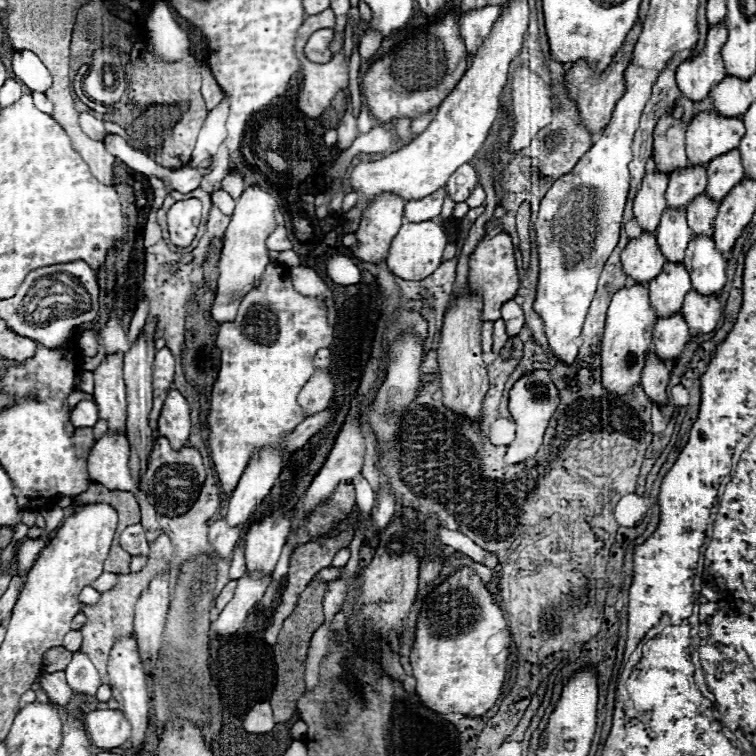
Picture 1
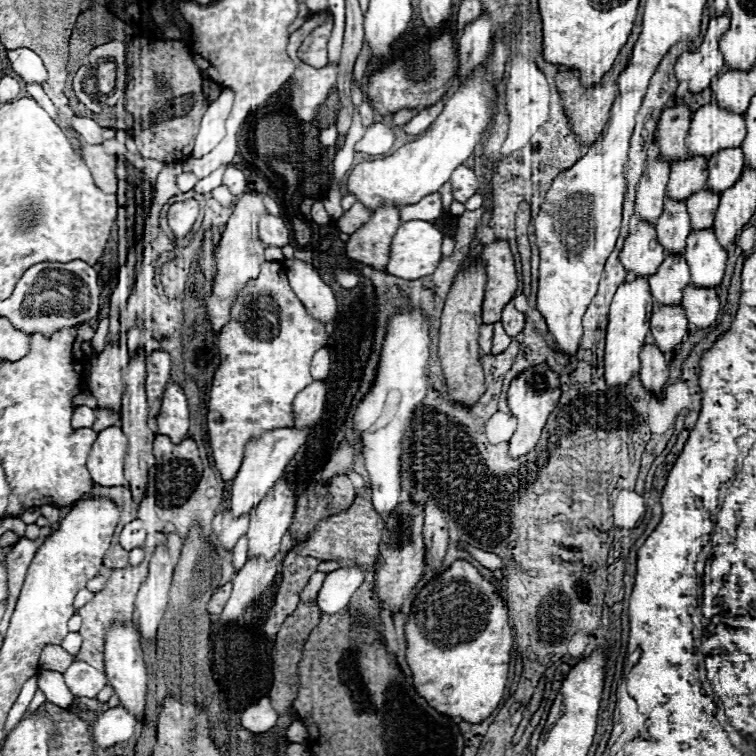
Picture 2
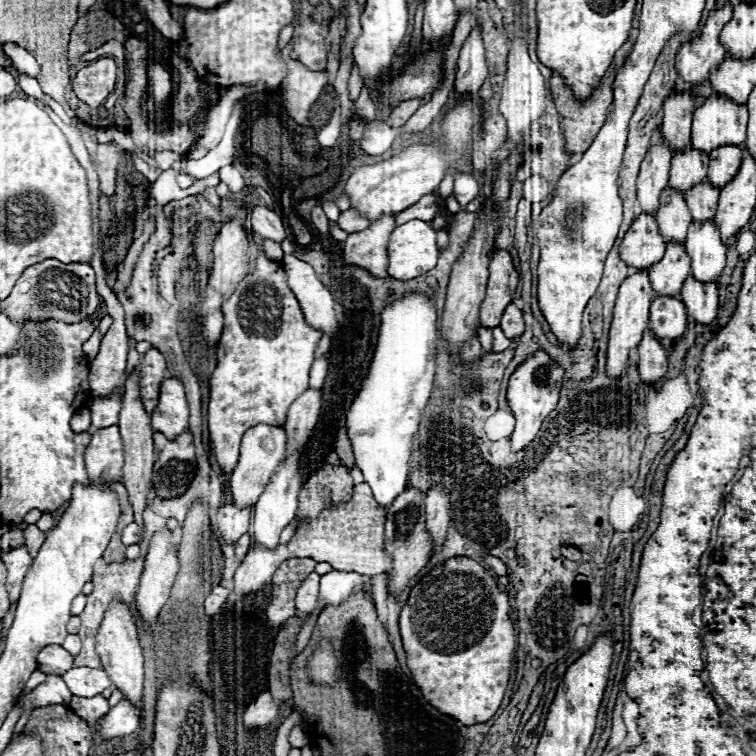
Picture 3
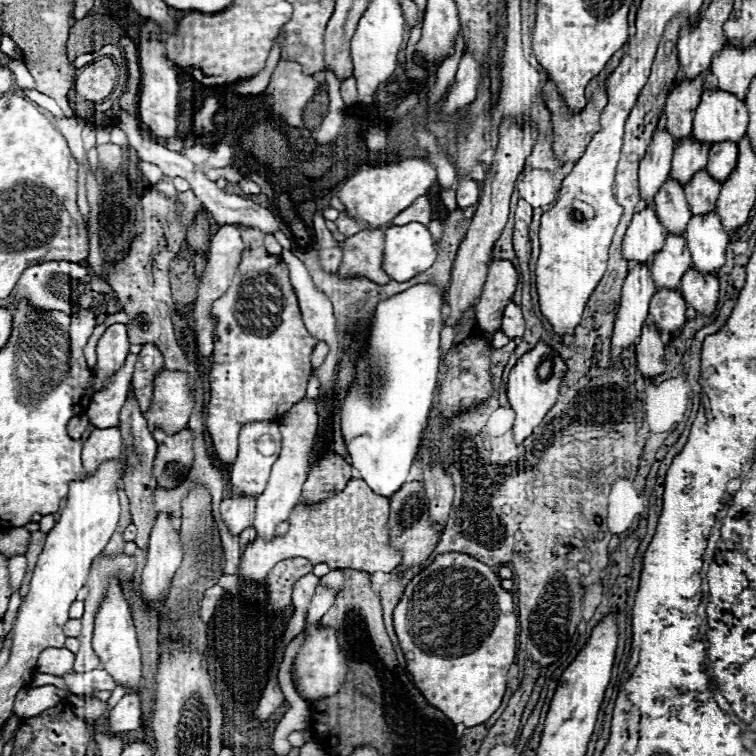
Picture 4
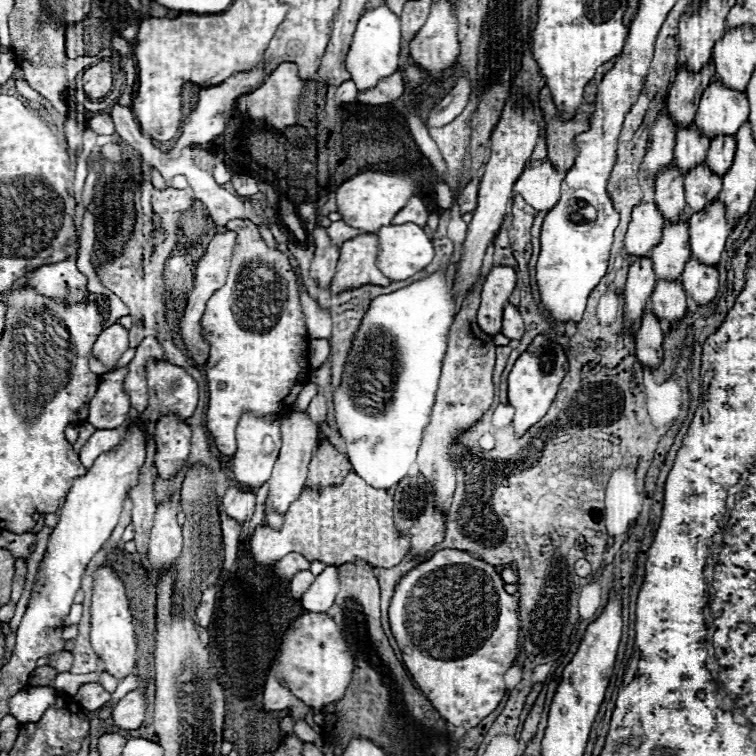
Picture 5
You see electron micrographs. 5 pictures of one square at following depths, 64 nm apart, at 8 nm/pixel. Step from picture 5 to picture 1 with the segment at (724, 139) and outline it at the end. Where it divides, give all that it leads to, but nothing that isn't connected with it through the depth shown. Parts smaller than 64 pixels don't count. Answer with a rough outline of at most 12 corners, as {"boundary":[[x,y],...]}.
{"boundary":[[740,152],[708,162],[706,194],[720,202],[744,178]]}

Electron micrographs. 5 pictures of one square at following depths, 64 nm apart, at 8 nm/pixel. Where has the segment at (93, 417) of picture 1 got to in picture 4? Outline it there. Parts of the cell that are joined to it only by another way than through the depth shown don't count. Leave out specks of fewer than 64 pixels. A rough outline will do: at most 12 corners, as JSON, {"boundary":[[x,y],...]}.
{"boundary":[[86,414],[68,422],[68,436],[78,440],[88,424]]}

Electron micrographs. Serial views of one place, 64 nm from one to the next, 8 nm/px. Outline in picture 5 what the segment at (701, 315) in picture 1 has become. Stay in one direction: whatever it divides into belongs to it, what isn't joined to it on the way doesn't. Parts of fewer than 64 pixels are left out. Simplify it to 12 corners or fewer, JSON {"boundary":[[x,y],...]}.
{"boundary":[[690,256],[680,282],[694,302],[708,304],[718,270]]}

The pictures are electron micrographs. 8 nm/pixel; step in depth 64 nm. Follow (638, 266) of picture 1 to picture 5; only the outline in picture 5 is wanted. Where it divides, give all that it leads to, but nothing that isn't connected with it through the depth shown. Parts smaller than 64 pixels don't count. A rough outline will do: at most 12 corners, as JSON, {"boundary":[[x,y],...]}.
{"boundary":[[654,202],[632,210],[626,252],[648,256],[664,218]]}

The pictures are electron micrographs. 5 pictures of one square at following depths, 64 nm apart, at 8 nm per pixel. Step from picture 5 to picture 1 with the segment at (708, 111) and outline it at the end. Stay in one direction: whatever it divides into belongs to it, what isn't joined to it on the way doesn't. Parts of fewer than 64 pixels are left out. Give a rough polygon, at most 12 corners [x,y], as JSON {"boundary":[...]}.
{"boundary":[[698,112],[686,130],[690,164],[738,148],[740,118]]}

